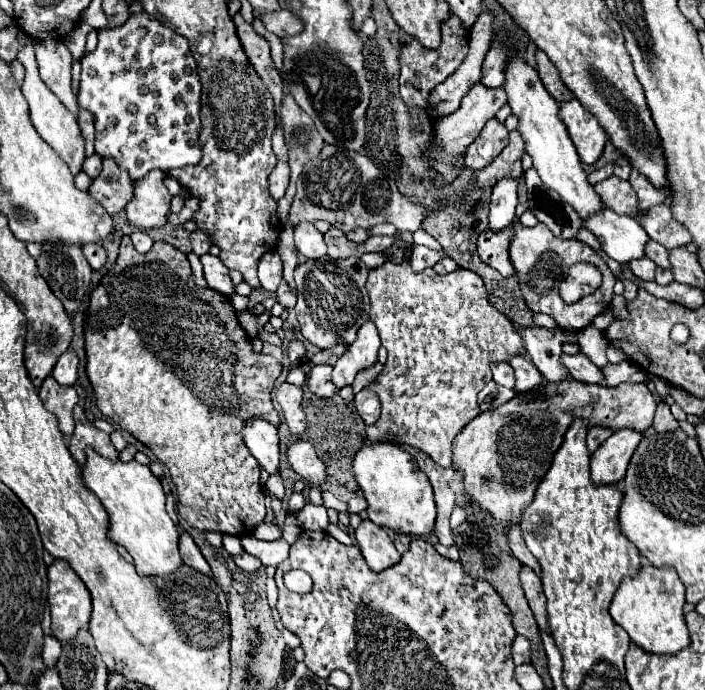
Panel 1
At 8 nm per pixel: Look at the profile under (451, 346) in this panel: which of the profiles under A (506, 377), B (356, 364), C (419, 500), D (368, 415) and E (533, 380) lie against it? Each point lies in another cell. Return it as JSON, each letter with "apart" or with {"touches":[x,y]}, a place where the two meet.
{"A":{"touches":[495,363]},"B":{"touches":[377,331]},"C":{"touches":[378,442]},"D":{"touches":[380,405]},"E":{"touches":[516,354]}}

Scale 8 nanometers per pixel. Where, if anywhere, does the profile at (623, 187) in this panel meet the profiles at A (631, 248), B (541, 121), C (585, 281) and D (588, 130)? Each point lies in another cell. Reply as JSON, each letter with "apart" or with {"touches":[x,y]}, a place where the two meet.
{"A":{"touches":[620,214]},"B":{"touches":[600,197]},"C":"apart","D":"apart"}

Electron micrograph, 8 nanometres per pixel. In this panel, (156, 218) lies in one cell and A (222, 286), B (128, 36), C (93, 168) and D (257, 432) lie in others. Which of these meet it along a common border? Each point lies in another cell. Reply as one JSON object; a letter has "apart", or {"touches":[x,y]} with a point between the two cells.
{"A":"apart","B":{"touches":[148,173]},"C":"apart","D":"apart"}

